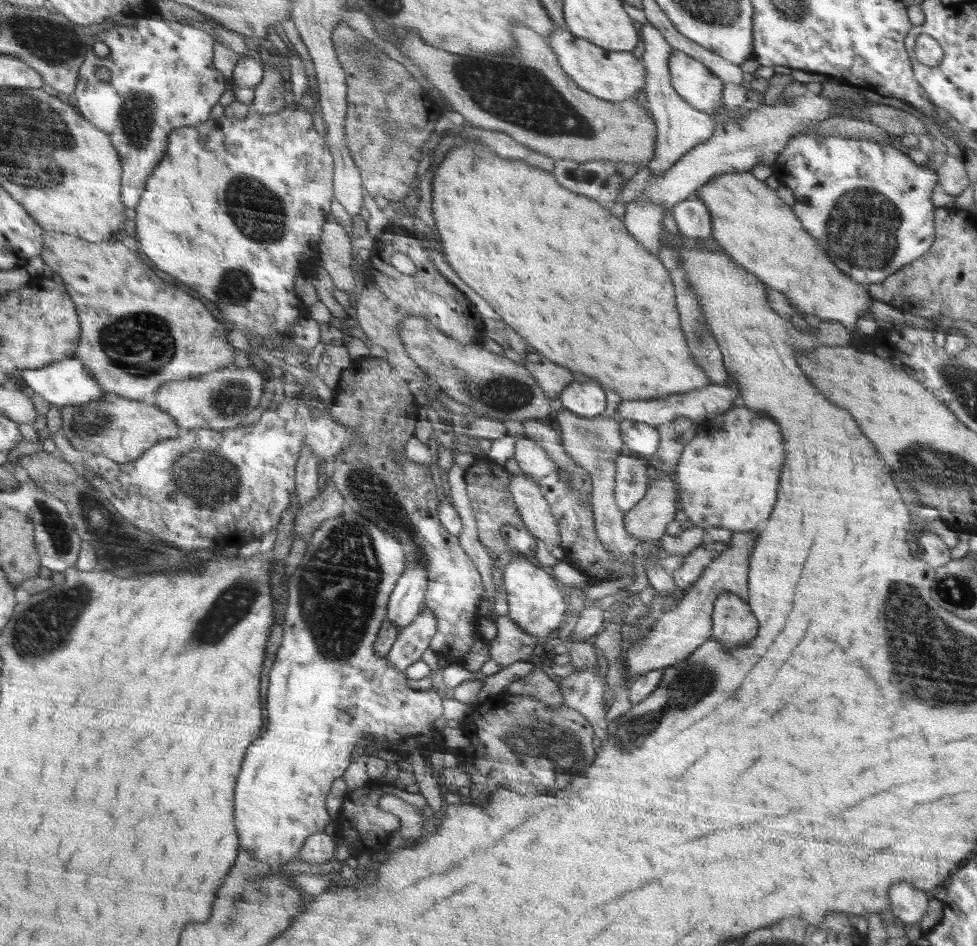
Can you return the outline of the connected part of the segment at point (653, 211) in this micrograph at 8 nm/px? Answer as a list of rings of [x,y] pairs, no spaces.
[[[638,198],[625,206],[624,225],[650,253],[659,256],[662,246],[660,236],[664,234],[662,220],[660,220],[664,210],[660,208],[660,204],[650,202],[646,198]]]

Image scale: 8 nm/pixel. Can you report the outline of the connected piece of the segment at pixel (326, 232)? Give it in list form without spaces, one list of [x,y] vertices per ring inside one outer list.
[[[334,216],[328,217],[326,224],[323,226],[322,240],[319,244],[319,255],[320,272],[335,285],[335,288],[343,290],[347,294],[348,292],[352,292],[354,288],[359,288],[357,280],[354,280],[354,274],[350,270],[350,266],[352,266],[352,245],[350,244],[350,237],[346,234],[346,230],[340,221]]]

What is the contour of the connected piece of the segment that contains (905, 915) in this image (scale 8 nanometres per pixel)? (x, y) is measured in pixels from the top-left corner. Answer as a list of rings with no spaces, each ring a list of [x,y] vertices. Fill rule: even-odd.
[[[898,882],[892,886],[891,902],[892,914],[905,923],[920,923],[920,918],[926,912],[928,906],[928,896],[918,890],[910,882]]]

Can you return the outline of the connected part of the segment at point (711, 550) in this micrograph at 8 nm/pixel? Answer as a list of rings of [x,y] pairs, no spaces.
[[[707,541],[698,546],[692,553],[684,555],[682,566],[672,572],[671,578],[677,588],[687,591],[698,578],[705,572],[704,568],[712,563],[714,558],[729,550],[727,543],[714,543]]]

